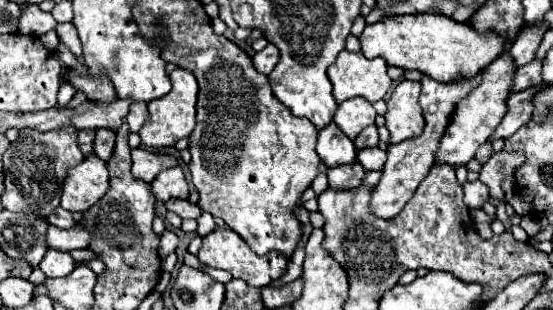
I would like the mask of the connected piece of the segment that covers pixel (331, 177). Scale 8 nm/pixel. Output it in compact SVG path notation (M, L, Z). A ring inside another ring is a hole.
M360 163L356 165L340 165L334 169L328 169L328 185L334 191L342 191L342 189L354 189L362 183L364 177L364 169Z

